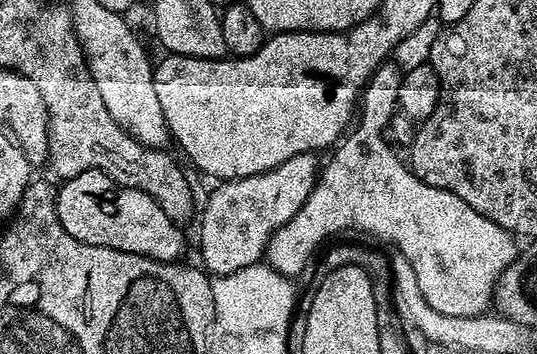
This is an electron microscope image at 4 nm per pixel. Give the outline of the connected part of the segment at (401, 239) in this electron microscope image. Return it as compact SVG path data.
M383 63L373 71L373 77L365 86L363 103L359 108L359 116L362 116L361 125L357 129L354 127L347 138L342 139L339 146L332 149L333 157L326 164L324 161L317 185L311 190L307 202L303 202L299 214L295 214L291 222L283 225L269 239L267 263L279 274L297 278L297 275L308 266L313 251L328 236L354 228L357 232L378 236L379 239L397 247L399 255L407 258L407 262L411 262L411 270L415 270L419 290L427 298L429 305L439 310L439 314L484 317L485 311L490 311L494 303L497 280L519 255L519 248L513 245L514 237L495 222L491 222L491 218L483 218L483 214L471 210L471 206L467 206L463 198L442 188L427 186L427 182L418 178L402 157L401 160L397 157L398 149L391 146L385 137L389 120L398 111L397 99L403 75L402 69L400 67L397 69L392 63Z

